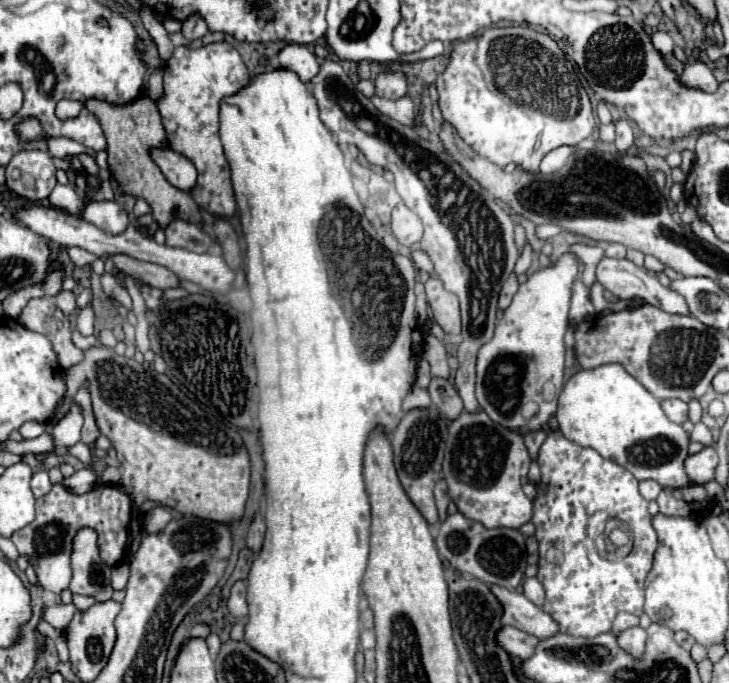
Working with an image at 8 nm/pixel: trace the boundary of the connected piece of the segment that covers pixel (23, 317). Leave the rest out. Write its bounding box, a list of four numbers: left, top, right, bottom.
[17,297,85,367]

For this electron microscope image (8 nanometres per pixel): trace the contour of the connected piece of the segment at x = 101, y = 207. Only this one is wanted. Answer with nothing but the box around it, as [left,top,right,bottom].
[83,201,129,235]

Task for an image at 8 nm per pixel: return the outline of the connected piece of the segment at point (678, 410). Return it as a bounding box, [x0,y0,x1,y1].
[661,399,687,423]

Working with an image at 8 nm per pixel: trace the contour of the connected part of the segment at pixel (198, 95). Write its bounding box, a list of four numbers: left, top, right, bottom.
[157,41,249,217]

